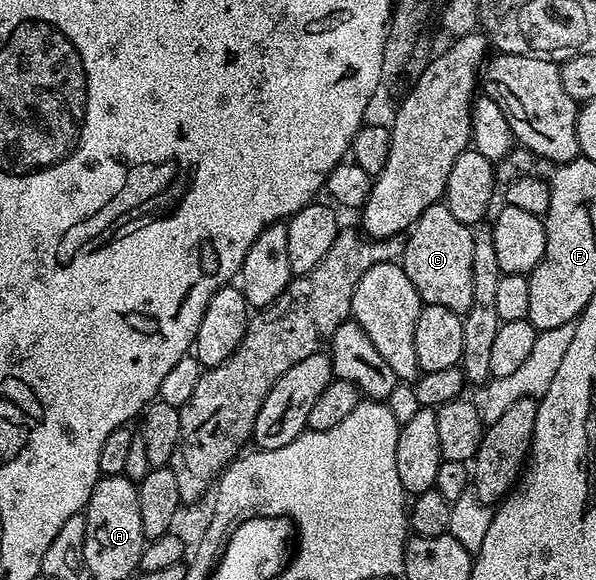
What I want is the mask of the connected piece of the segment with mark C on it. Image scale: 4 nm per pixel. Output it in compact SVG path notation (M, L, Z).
M445 203L428 207L428 211L422 213L405 238L400 264L425 304L448 307L459 315L472 307L473 242L471 226L460 223Z

